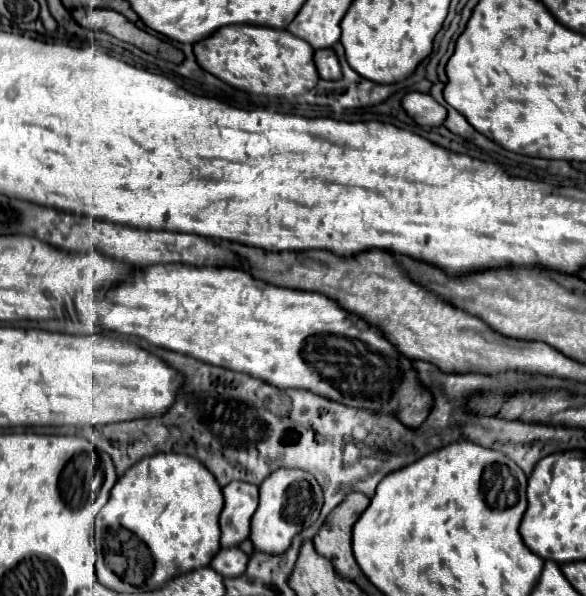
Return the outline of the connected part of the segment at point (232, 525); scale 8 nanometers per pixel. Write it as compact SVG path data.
M230 482L222 488L224 510L220 514L220 546L238 546L250 534L250 518L258 506L258 486L248 482Z

